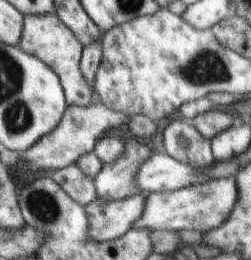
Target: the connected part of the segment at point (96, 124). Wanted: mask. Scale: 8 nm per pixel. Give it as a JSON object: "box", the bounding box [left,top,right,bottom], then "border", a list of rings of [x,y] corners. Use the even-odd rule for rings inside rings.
{"box":[20,101,130,173],"border":[[[100,101],[94,102],[94,104],[90,104],[87,107],[74,105],[66,107],[65,113],[56,128],[50,134],[38,139],[38,142],[33,147],[30,147],[20,155],[24,157],[26,164],[28,164],[29,169],[27,170],[33,173],[39,170],[45,170],[46,172],[52,170],[53,172],[75,164],[77,158],[80,158],[83,154],[92,153],[94,145],[110,128],[127,124],[129,118],[130,116],[119,113]]]}

